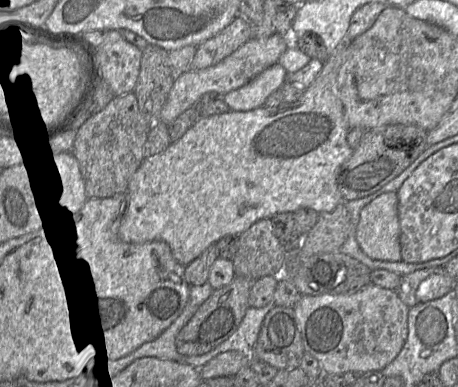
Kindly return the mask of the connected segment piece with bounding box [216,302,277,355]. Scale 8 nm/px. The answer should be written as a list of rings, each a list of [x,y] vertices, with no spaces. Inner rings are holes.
[[[274,302],[260,308],[249,307],[236,331],[216,349],[216,355],[228,351],[252,355],[262,322],[274,307],[277,307]]]

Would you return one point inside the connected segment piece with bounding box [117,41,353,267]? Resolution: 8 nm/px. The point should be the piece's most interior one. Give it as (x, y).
(228, 171)

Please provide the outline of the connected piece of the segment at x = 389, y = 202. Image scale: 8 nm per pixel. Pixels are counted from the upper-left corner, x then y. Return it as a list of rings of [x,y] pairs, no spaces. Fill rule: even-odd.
[[[396,192],[385,193],[363,207],[356,239],[362,251],[373,260],[402,260]]]

